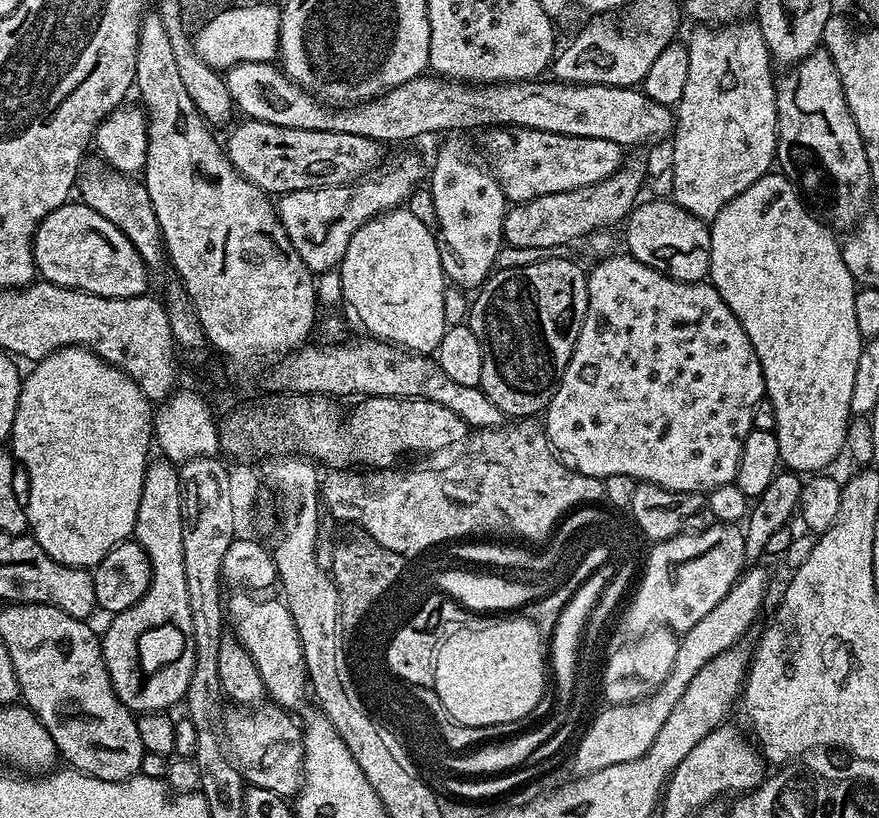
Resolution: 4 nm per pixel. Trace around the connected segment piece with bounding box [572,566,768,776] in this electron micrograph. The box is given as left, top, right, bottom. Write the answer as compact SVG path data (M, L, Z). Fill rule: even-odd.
M752 566L741 572L736 585L702 618L695 626L690 626L680 637L678 655L674 657L674 667L658 690L654 690L645 700L633 704L613 704L604 709L592 720L592 725L584 732L576 753L572 756L573 773L576 776L588 776L598 770L606 770L606 766L618 766L618 762L634 762L634 758L642 758L650 750L654 738L658 738L658 730L666 723L666 717L678 706L678 698L686 694L686 686L694 679L694 674L710 662L710 658L718 658L726 650L741 643L744 634L751 628L756 615L764 606L768 596L768 572L764 568Z

